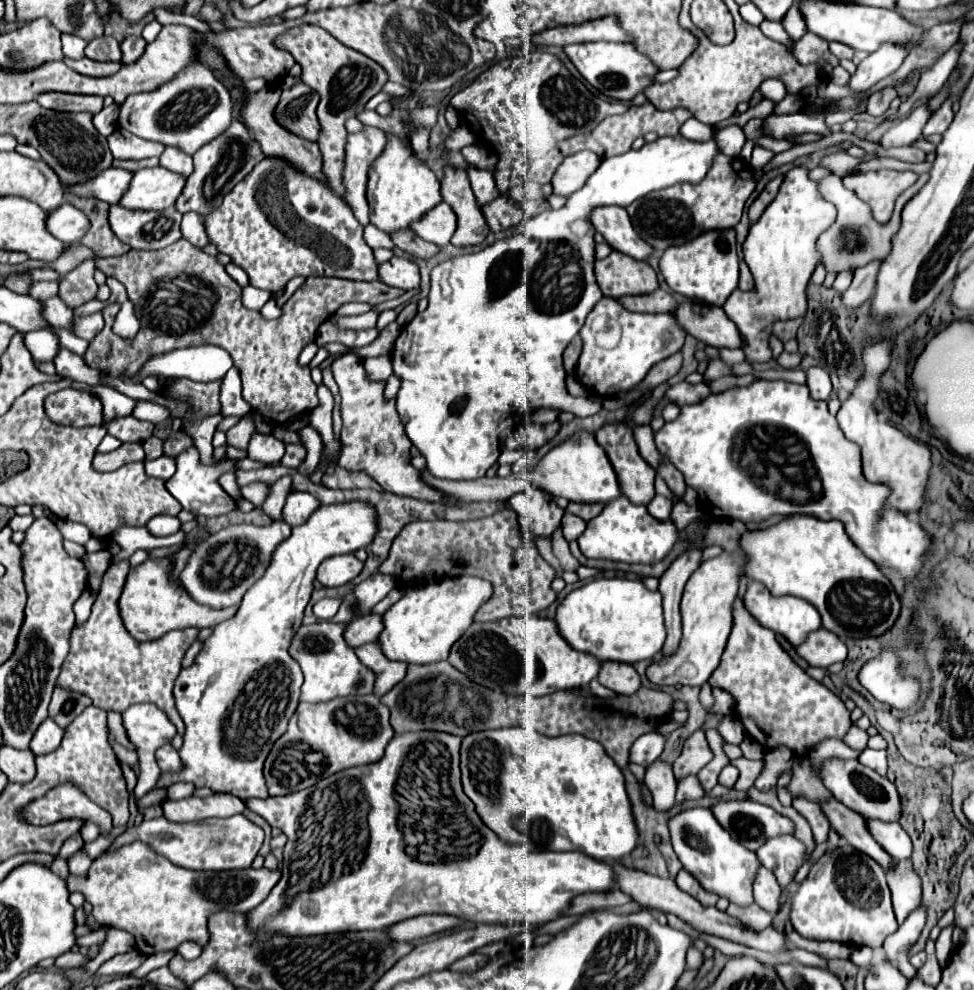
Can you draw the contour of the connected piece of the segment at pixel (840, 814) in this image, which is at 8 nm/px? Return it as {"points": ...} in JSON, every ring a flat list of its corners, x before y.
{"points":[[829,800,821,804,821,808,827,814,831,826,841,834,845,842,849,842,859,852,865,852,867,856,871,856,879,866,883,866,885,872,893,868,895,860,877,844,877,840,873,840,867,820,863,816,859,816,857,812,853,812,851,808,843,806,837,800]]}

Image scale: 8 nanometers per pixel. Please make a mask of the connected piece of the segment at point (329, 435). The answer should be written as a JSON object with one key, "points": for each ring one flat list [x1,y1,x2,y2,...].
{"points":[[321,384,319,390,319,406,309,414,309,420,311,420,311,426,315,426,321,436,323,436,323,442,327,446,327,460,331,460,331,456,337,452,339,444,333,440,333,430,331,430,331,412,333,412,333,396,331,392]]}

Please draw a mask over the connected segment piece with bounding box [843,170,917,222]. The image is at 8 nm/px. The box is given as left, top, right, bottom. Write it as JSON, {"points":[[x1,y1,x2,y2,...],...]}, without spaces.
{"points":[[877,170,867,174,851,174,843,178,843,184,865,200,877,222,887,222,893,212,897,196,917,180,917,174,897,170]]}

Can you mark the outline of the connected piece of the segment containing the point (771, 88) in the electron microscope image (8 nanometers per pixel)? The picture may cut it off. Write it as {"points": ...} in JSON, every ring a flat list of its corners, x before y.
{"points":[[765,80,761,86,759,86,763,98,769,98,773,102,781,102,787,94,787,88,781,80]]}

